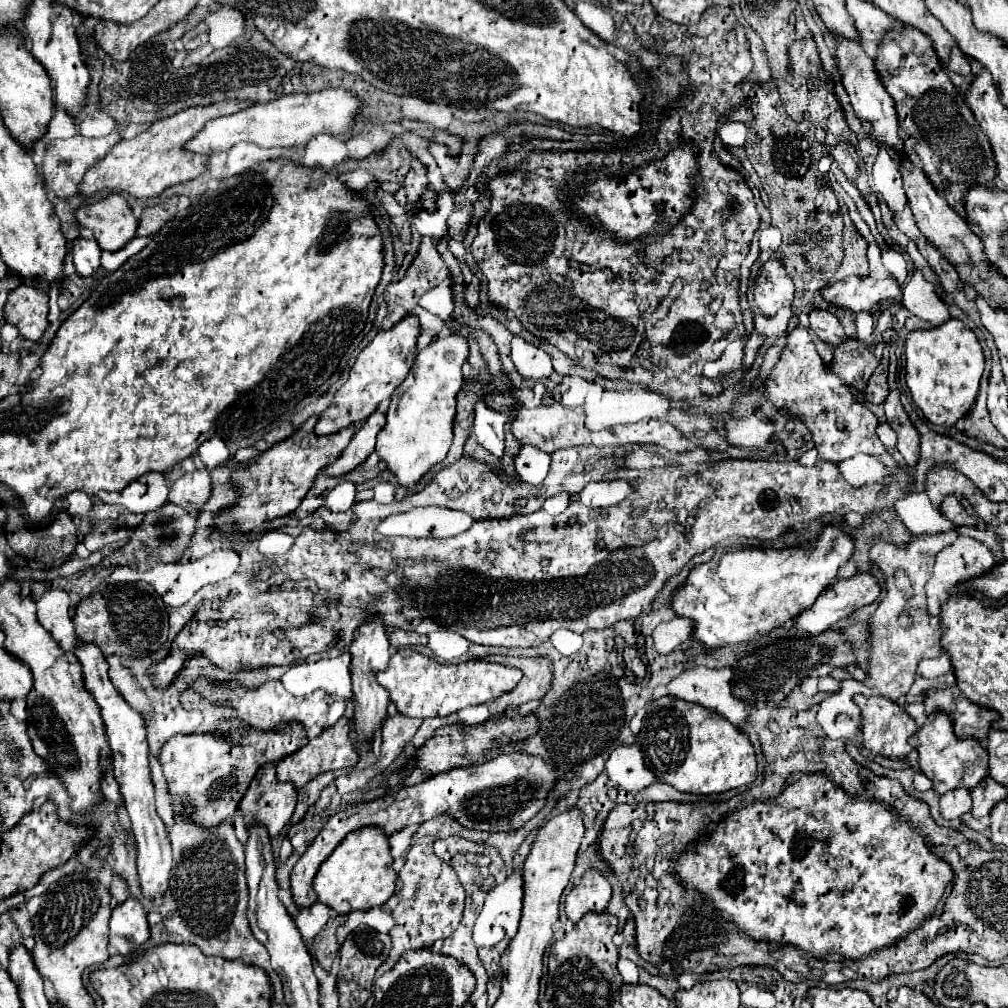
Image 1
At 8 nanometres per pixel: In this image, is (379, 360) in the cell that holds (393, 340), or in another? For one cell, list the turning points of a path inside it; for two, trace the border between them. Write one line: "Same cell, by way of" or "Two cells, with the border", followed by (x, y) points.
Same cell, by way of (388, 345), (383, 353)

